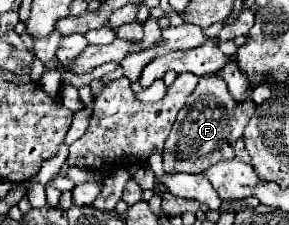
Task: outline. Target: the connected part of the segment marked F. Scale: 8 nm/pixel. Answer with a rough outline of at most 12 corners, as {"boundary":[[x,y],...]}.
{"boundary":[[202,76],[164,144],[166,174],[234,158],[254,106]]}

